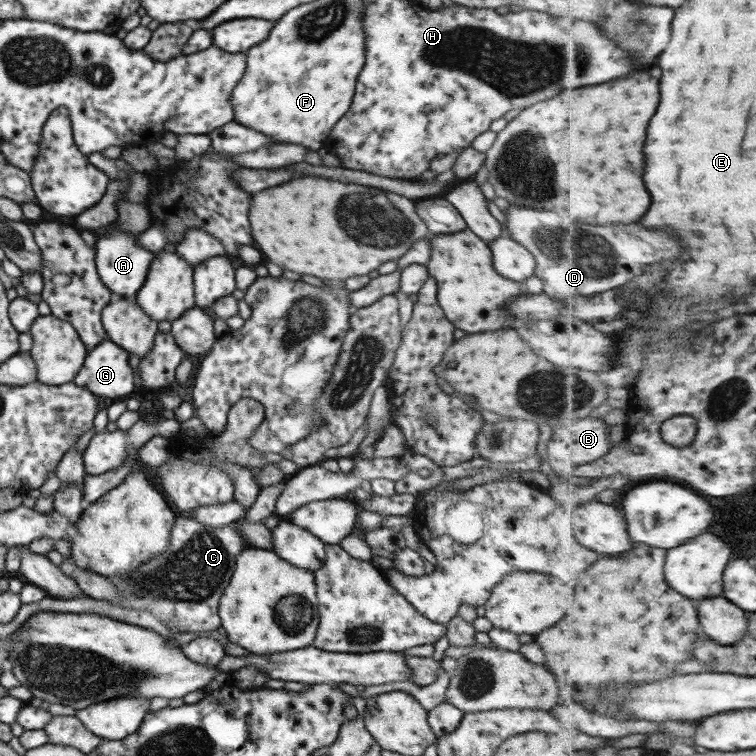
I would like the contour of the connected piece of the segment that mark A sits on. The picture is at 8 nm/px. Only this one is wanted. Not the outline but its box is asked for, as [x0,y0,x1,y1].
[94,231,154,300]

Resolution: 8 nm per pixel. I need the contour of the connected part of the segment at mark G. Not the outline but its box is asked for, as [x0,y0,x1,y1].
[72,341,133,400]

